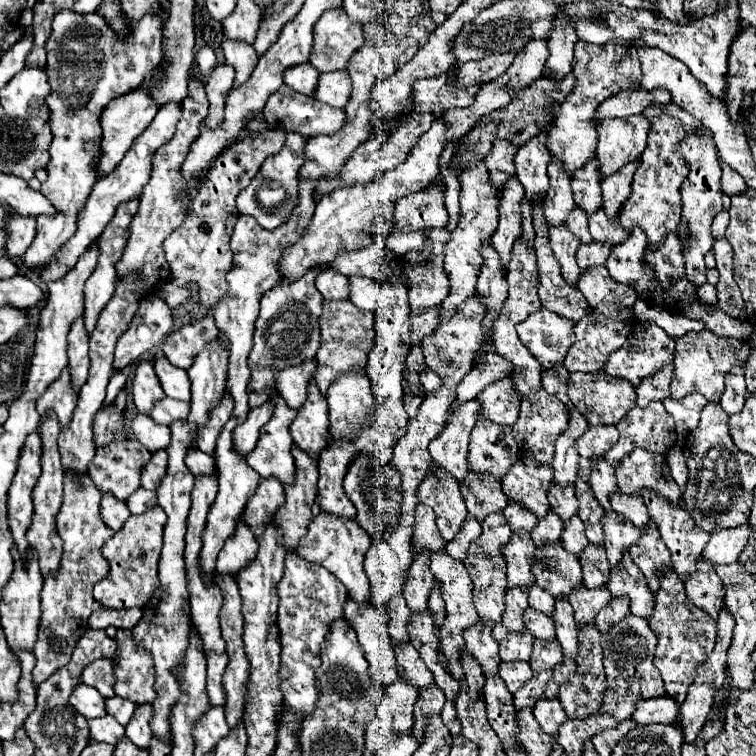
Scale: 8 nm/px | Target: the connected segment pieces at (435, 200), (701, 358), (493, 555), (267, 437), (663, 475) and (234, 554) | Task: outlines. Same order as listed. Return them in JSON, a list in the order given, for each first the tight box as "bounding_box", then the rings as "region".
[{"bounding_box":[396,175,448,231],"region":[[[438,175],[432,179],[430,187],[400,199],[396,203],[396,229],[416,231],[426,227],[446,227],[448,211],[444,203],[444,189],[440,189],[442,183],[444,177]]]},{"bounding_box":[670,331,750,403],"region":[[[690,331],[676,339],[676,351],[674,351],[674,379],[670,385],[670,399],[678,401],[686,397],[688,393],[700,393],[708,397],[708,401],[718,403],[724,393],[724,375],[732,369],[736,363],[746,363],[750,355],[750,347],[746,341],[740,339],[724,339],[716,337],[710,331]]]},{"bounding_box":[464,513,512,623],"region":[[[492,513],[482,521],[482,535],[472,541],[468,555],[464,559],[464,565],[468,569],[468,575],[474,583],[474,605],[480,615],[480,623],[500,623],[500,617],[504,615],[504,593],[508,589],[506,585],[506,561],[504,561],[504,545],[508,545],[512,537],[512,529],[508,521],[504,521],[502,513]]]},{"bounding_box":[248,395,296,487],"region":[[[278,395],[272,397],[276,407],[272,419],[262,427],[262,435],[252,453],[248,453],[248,465],[260,477],[276,477],[284,487],[292,485],[296,475],[296,465],[292,457],[292,437],[290,423],[296,419],[296,411],[286,405]]]},{"bounding_box":[616,449,682,503],"region":[[[634,449],[628,457],[624,457],[624,461],[616,467],[616,479],[620,491],[626,495],[652,489],[670,503],[680,503],[682,499],[682,491],[676,481],[672,481],[664,455],[650,453],[646,449]]]},{"bounding_box":[216,519,258,577],"region":[[[240,519],[236,533],[232,537],[228,537],[228,541],[224,543],[224,547],[218,555],[216,573],[228,573],[228,575],[236,577],[246,565],[252,563],[252,559],[256,557],[256,549],[258,549],[258,543],[256,543],[252,531]]]}]

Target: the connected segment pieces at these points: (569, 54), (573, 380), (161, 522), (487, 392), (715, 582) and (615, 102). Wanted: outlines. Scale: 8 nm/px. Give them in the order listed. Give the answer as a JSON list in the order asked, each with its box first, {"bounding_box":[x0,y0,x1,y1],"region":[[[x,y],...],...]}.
[{"bounding_box":[546,19,578,81],"region":[[[556,19],[556,27],[552,29],[552,35],[548,39],[548,51],[550,57],[546,61],[546,71],[554,81],[562,81],[572,71],[574,61],[574,45],[578,37],[572,25],[566,19]]]},{"bounding_box":[568,371,636,427],"region":[[[604,371],[596,373],[570,373],[568,381],[568,397],[574,403],[576,409],[586,417],[588,425],[598,427],[598,425],[616,425],[628,413],[628,409],[634,407],[636,403],[636,391],[628,381],[620,381],[614,377],[608,377]]]},{"bounding_box":[94,507,166,609],"region":[[[152,507],[146,513],[130,515],[124,527],[114,533],[106,545],[102,545],[102,555],[106,557],[110,571],[104,581],[94,585],[94,599],[108,609],[132,609],[144,607],[152,593],[158,589],[158,559],[162,549],[162,531],[166,525],[166,513],[160,507]]]},{"bounding_box":[478,379,520,425],"region":[[[510,379],[496,381],[484,389],[478,397],[480,413],[478,421],[492,421],[496,425],[512,425],[518,417],[520,397]]]},{"bounding_box":[684,561,724,619],"region":[[[698,561],[698,571],[690,575],[684,585],[692,605],[704,609],[712,619],[718,619],[718,613],[724,607],[724,587],[720,585],[716,571],[706,561]]]},{"bounding_box":[596,89,670,121],"region":[[[626,89],[624,93],[616,93],[616,97],[608,97],[596,107],[596,117],[602,121],[604,117],[632,117],[642,113],[642,109],[650,103],[668,103],[670,93],[666,89],[644,91],[644,89]]]}]

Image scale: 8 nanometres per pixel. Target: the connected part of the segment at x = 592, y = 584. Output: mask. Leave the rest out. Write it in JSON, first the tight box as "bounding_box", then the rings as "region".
{"bounding_box":[580,545,610,589],"region":[[[588,545],[580,555],[580,565],[582,565],[586,589],[606,589],[610,577],[610,565],[604,547]]]}

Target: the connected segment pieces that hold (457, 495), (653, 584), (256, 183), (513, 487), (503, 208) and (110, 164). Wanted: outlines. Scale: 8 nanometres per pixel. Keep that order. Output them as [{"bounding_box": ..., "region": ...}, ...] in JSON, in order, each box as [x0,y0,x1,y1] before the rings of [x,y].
[{"bounding_box":[418,465,468,541],"region":[[[430,465],[426,471],[426,479],[418,489],[418,499],[420,503],[436,511],[440,535],[446,541],[452,541],[468,517],[468,509],[464,505],[458,481],[452,479],[450,473],[444,473],[444,469],[436,469],[434,465]]]},{"bounding_box":[630,523,670,593],"region":[[[648,523],[648,529],[642,533],[638,545],[630,549],[630,557],[648,579],[650,591],[656,593],[654,589],[660,585],[660,579],[656,573],[670,563],[670,553],[664,541],[660,541],[660,533],[654,523]]]},{"bounding_box":[236,133,306,227],"region":[[[286,133],[286,145],[276,157],[264,161],[258,175],[250,181],[246,189],[240,191],[236,203],[242,215],[252,215],[262,227],[278,227],[292,217],[292,211],[298,205],[298,169],[304,165],[304,147],[306,139],[300,133]]]},{"bounding_box":[502,457,554,519],"region":[[[520,457],[512,465],[512,469],[504,475],[502,489],[504,489],[504,493],[506,493],[506,497],[510,501],[516,501],[516,503],[524,505],[528,511],[532,511],[540,519],[540,517],[546,517],[548,509],[550,509],[550,505],[548,505],[548,489],[552,487],[552,477],[554,477],[552,467],[540,465],[534,459],[530,459],[530,457]]]},{"bounding_box":[492,179,524,267],"region":[[[516,179],[506,181],[502,199],[500,199],[500,207],[498,207],[498,211],[500,211],[498,229],[492,235],[492,247],[500,255],[502,267],[508,265],[510,255],[512,255],[512,245],[522,235],[522,227],[520,227],[522,197],[524,197],[524,187],[520,185],[520,181],[516,181]]]},{"bounding_box":[100,87,158,173],"region":[[[140,87],[116,97],[116,101],[112,101],[112,105],[108,105],[108,109],[104,109],[104,117],[102,117],[104,157],[100,161],[100,169],[104,173],[112,171],[118,165],[118,161],[122,161],[122,157],[126,155],[126,151],[130,149],[130,145],[138,137],[138,133],[142,133],[152,123],[156,111],[158,111],[156,101],[152,101],[152,97],[148,97],[148,93],[144,93],[144,89],[140,89]]]}]

